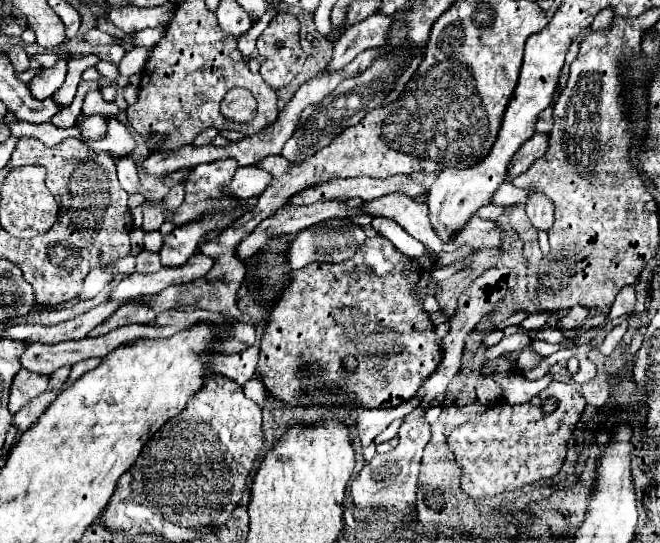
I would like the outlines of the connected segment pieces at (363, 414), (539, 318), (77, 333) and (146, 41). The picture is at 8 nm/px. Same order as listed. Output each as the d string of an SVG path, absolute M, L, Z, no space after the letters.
M417 398L399 404L397 408L375 408L375 410L357 410L357 420L355 420L355 428L357 428L357 438L361 442L361 446L369 446L373 442L373 438L383 432L391 422L401 420L403 416L407 416L413 410L413 404L417 404Z
M541 312L541 314L529 315L520 323L520 327L528 331L543 326L549 322L551 314L553 314L553 312Z
M107 300L105 304L73 318L73 320L67 320L67 322L61 322L57 326L57 334L59 336L65 336L65 340L81 340L85 338L97 324L105 322L123 302L117 302L117 300Z
M147 28L141 32L135 32L135 44L137 46L145 46L145 48L153 48L163 36L165 36L165 28Z

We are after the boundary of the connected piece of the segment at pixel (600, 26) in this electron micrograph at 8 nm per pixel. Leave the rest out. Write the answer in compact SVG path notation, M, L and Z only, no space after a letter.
M607 8L607 10L601 10L595 16L595 20L591 24L591 30L607 30L611 24L613 24L613 10Z

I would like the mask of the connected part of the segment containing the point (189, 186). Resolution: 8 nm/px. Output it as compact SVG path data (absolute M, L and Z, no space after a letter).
M221 160L221 162L207 162L199 164L189 172L185 180L185 200L209 200L209 196L217 196L217 200L227 200L221 188L229 184L237 170L237 160Z

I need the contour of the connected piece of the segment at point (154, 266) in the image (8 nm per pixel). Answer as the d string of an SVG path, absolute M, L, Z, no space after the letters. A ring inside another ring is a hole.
M153 252L137 254L137 272L157 272L161 270L161 258Z

